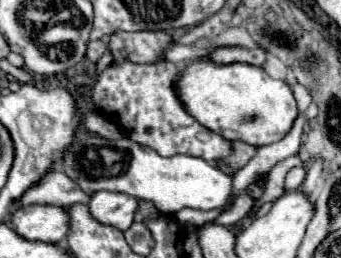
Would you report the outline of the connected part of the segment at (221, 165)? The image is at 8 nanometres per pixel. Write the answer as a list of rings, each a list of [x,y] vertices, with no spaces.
[[[235,140],[235,142],[231,142],[231,154],[227,158],[217,160],[217,168],[233,178],[235,172],[239,168],[243,168],[255,156],[255,152],[257,152],[257,146],[251,146],[251,144]]]

